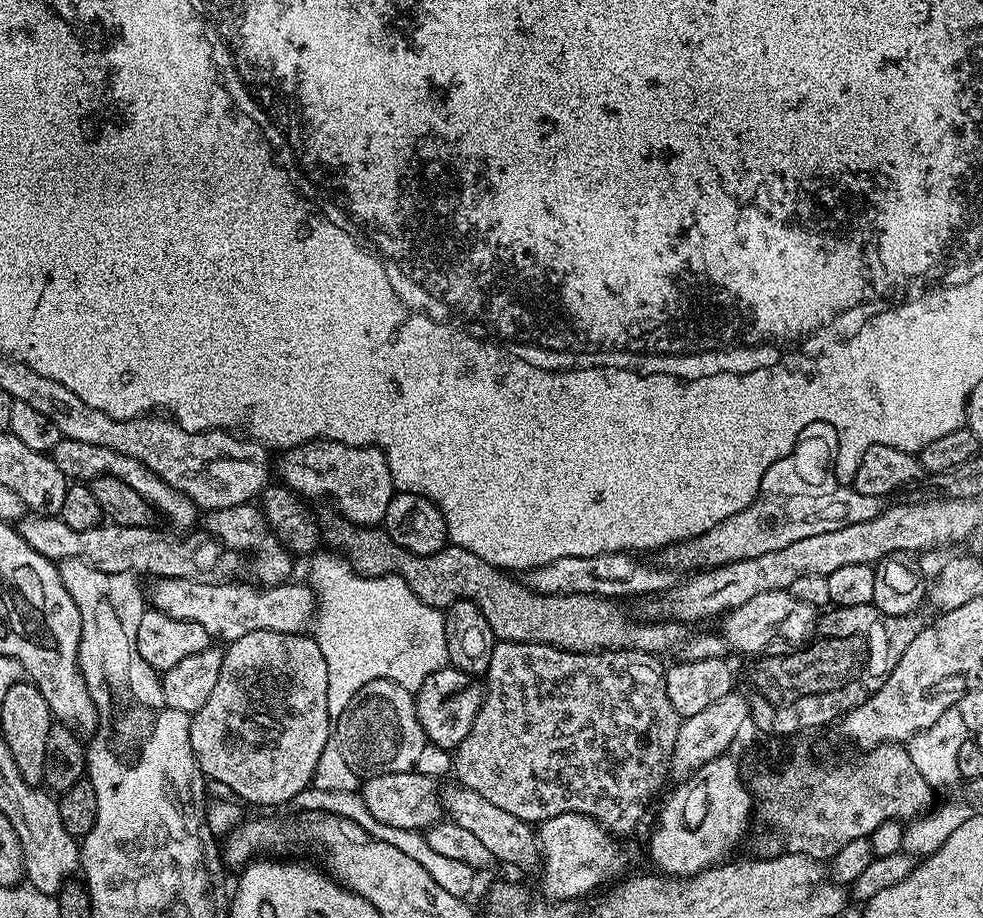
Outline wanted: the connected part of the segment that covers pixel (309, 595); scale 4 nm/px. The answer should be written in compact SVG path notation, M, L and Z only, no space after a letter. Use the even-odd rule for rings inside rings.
M162 577L153 579L152 596L150 592L150 604L155 611L162 614L170 614L170 618L182 618L186 622L198 622L203 626L206 634L212 636L213 641L231 642L242 638L242 634L254 634L254 630L274 630L282 634L303 633L313 623L316 614L316 595L307 583L295 584L289 582L279 584L273 588L251 586L229 582L220 585L206 585L201 582L191 581L190 578Z

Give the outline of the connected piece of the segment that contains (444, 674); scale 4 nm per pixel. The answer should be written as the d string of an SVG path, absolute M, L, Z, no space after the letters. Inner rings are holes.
M451 666L444 667L436 673L430 673L420 688L414 692L418 720L422 722L422 730L428 743L455 750L470 734L474 720L478 718L478 710L484 701L484 684L479 679L470 677Z

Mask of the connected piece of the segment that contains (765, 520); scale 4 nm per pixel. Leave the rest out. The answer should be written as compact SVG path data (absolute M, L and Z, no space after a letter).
M813 426L806 429L796 440L792 452L778 458L778 462L774 462L774 466L766 470L750 506L746 506L738 514L726 518L721 524L716 524L702 534L668 545L662 552L665 560L663 563L672 570L677 570L676 568L684 570L692 568L686 571L711 570L730 562L758 558L758 554L774 554L801 538L810 538L814 534L830 534L830 530L842 530L846 526L854 526L858 522L870 522L878 518L878 514L886 507L885 497L858 494L856 488L842 484L833 471L839 441L839 436L829 434L823 427Z

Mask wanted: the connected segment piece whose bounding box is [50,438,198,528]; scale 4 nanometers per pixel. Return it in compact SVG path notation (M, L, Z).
M63 438L53 446L50 455L58 466L58 470L62 470L62 474L67 476L69 481L90 482L99 476L122 478L122 482L126 482L126 486L138 490L138 494L142 494L142 498L146 498L150 507L159 515L161 512L174 527L192 528L195 524L197 527L198 509L196 504L190 502L190 498L186 498L186 494L174 490L172 486L166 486L166 482L162 482L162 478L158 478L158 474L154 474L146 466L142 466L142 462L138 462L138 458L126 458L126 454L118 454L118 450L110 450L106 446L90 446L90 442L74 442Z

